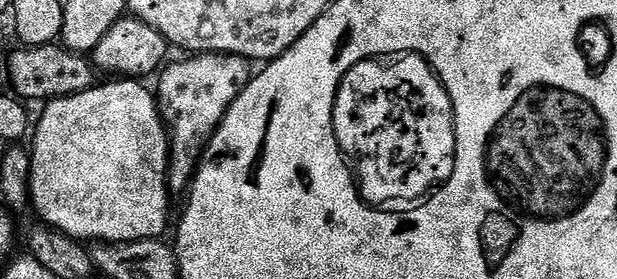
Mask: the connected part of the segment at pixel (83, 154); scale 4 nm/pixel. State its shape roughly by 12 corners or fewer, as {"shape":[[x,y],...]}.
{"shape":[[136,78],[47,101],[31,207],[73,240],[163,237],[170,132]]}

